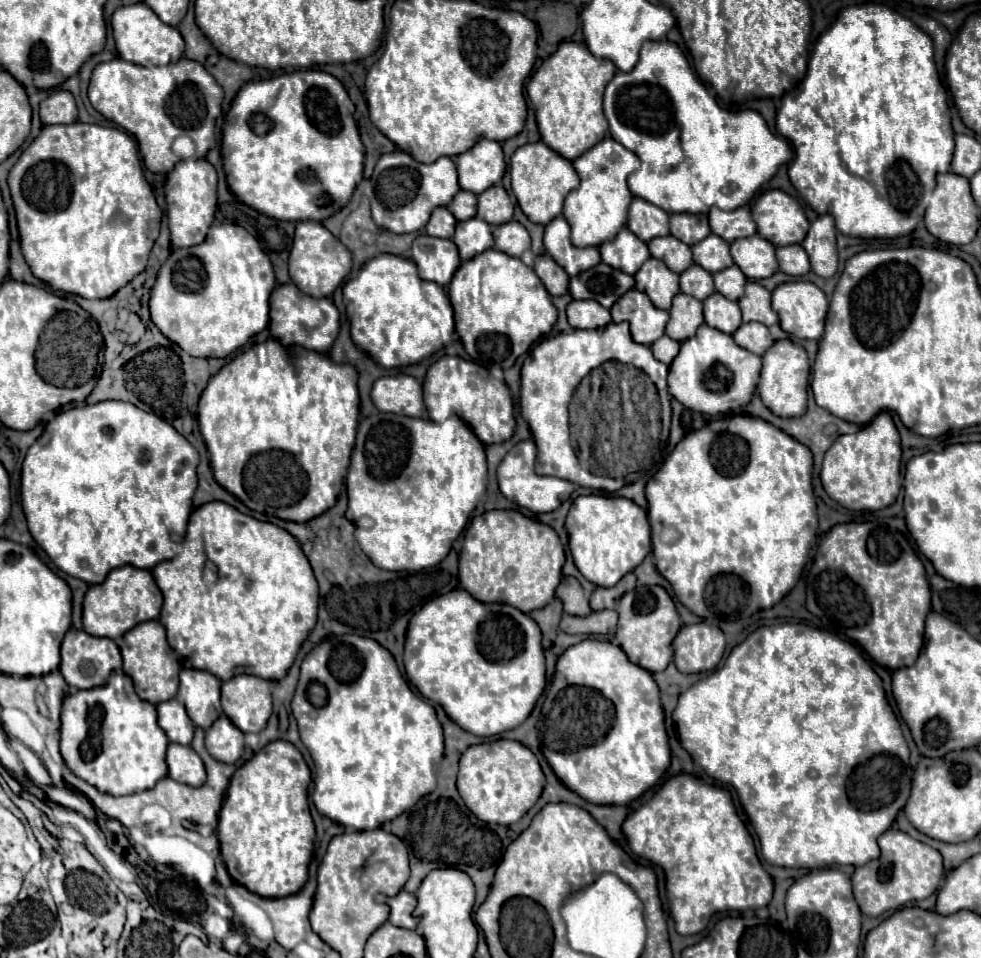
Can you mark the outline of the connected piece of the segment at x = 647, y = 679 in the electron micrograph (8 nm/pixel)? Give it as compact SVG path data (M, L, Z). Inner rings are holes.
M583 640L569 646L557 660L557 670L545 696L541 716L541 740L545 740L543 756L557 778L591 804L629 804L649 790L669 768L671 752L663 726L663 708L659 688L651 672L631 664L625 652L613 642Z

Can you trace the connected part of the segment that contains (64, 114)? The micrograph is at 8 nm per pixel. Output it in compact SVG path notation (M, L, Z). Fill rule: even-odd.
M55 90L41 102L43 124L73 124L77 120L77 106L71 92Z

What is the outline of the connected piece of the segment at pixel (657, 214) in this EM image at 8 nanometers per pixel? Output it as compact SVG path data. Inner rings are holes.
M633 198L627 228L631 228L643 242L649 242L655 236L669 234L669 214L643 198Z

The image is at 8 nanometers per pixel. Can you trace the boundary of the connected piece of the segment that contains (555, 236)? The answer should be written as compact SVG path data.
M557 216L545 226L543 238L547 254L569 274L577 276L587 268L593 268L601 262L597 248L577 248L569 240L569 224L563 216Z

